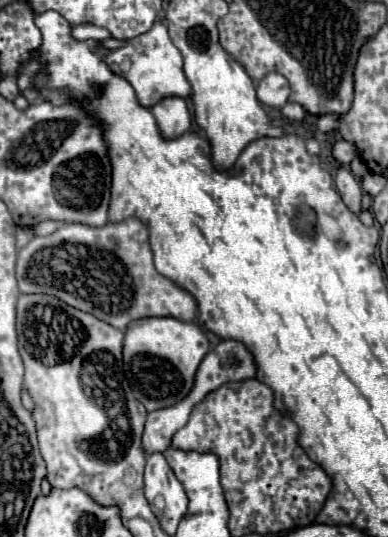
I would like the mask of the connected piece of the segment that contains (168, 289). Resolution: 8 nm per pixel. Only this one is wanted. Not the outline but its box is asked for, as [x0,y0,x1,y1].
[17,217,197,331]

